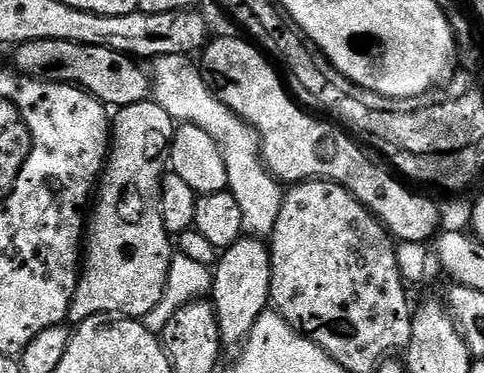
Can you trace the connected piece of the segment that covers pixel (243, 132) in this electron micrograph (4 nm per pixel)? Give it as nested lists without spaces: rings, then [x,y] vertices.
[[[179,54],[158,56],[152,61],[152,99],[165,111],[168,119],[181,124],[199,126],[207,130],[211,138],[215,138],[227,170],[229,183],[227,190],[233,195],[235,202],[239,202],[239,210],[243,210],[246,229],[257,238],[272,237],[285,192],[282,181],[270,174],[265,161],[261,158],[261,135],[246,120],[235,115],[214,89],[213,92],[209,89],[210,81],[206,73],[198,65],[197,69],[191,61],[189,56]]]

